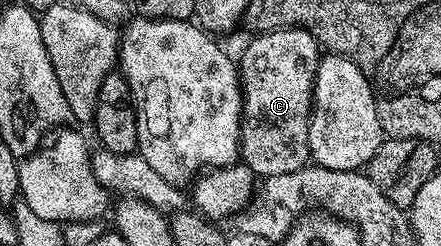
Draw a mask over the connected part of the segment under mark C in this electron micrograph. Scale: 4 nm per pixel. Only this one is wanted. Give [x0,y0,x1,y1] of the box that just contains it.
[238,26,322,179]

